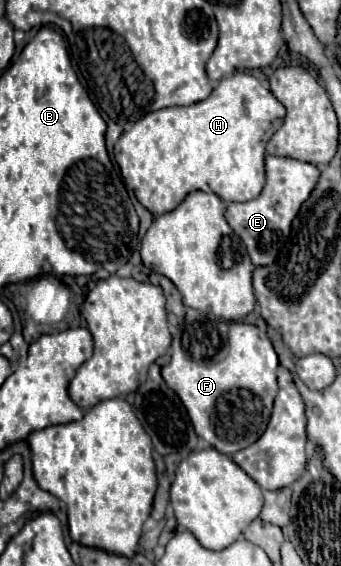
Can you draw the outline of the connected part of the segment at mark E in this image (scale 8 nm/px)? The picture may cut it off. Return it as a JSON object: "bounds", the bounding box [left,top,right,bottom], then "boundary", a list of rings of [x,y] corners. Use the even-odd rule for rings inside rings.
{"bounds":[226,156,320,266],"boundary":[[[266,156],[266,186],[254,200],[230,202],[226,208],[226,220],[230,228],[242,238],[254,266],[274,264],[280,246],[288,240],[292,230],[292,220],[296,218],[300,206],[308,200],[320,178],[320,170],[314,164],[300,162],[294,158]]]}

